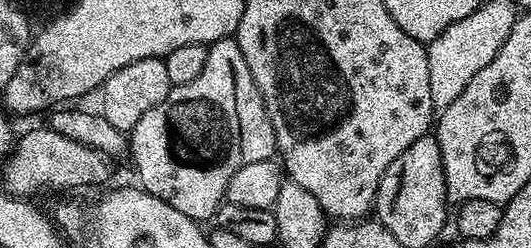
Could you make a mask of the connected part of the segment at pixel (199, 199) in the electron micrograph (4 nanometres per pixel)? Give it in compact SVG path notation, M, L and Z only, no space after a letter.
M234 38L209 45L208 62L204 62L204 70L200 70L199 76L192 82L184 82L184 86L171 87L168 98L164 98L160 106L152 106L128 133L128 152L131 157L134 155L137 183L156 198L168 202L168 206L180 210L180 214L188 214L190 220L199 222L209 221L222 207L228 182L232 182L232 174L236 174L240 166L271 159L277 146L266 103Z

